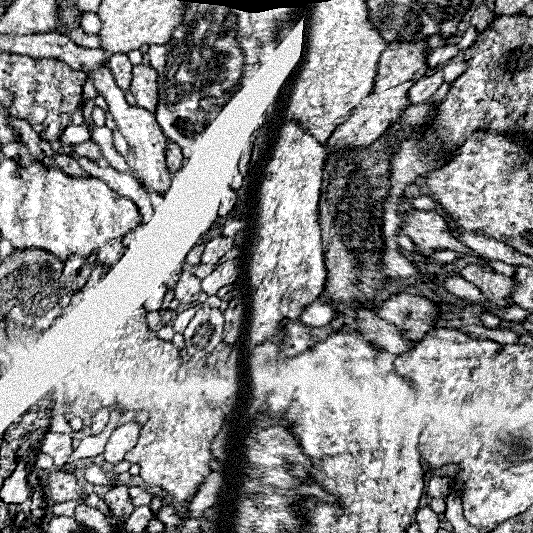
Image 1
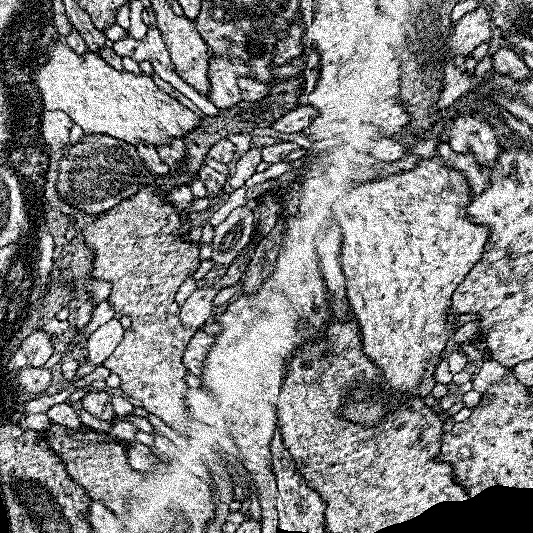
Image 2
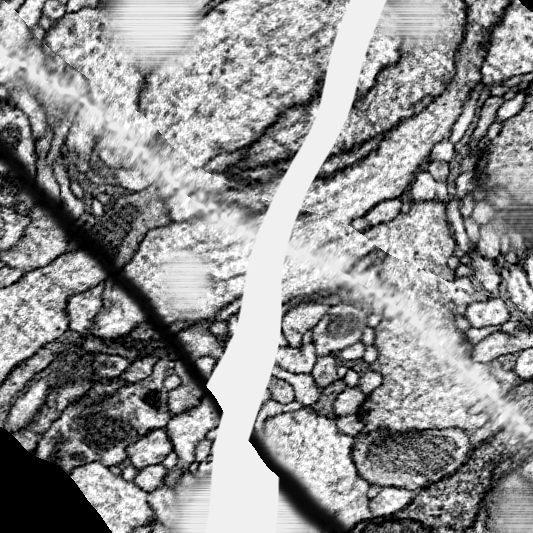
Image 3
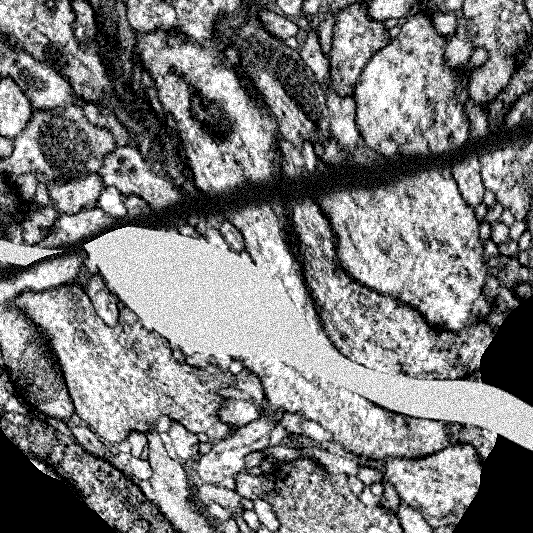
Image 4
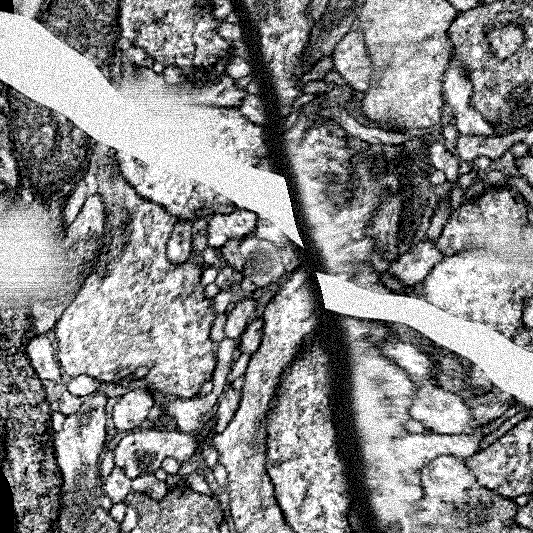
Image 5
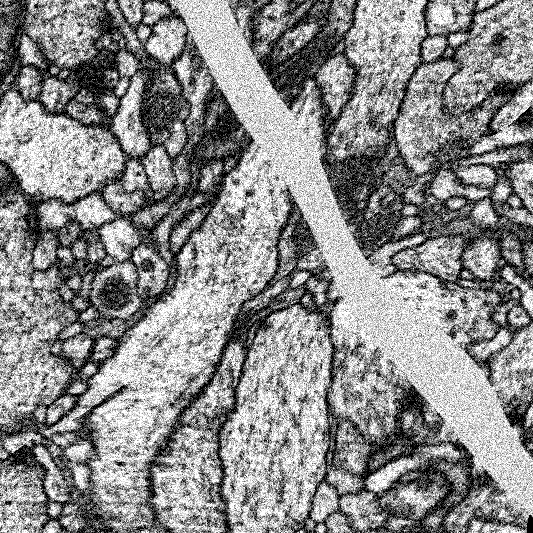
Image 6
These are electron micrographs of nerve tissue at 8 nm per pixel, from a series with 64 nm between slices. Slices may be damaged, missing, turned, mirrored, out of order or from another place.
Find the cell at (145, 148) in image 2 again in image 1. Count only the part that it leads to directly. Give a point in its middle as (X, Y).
(110, 251)

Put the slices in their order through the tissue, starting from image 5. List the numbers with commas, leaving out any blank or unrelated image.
5, 4, 6, 3, 1, 2

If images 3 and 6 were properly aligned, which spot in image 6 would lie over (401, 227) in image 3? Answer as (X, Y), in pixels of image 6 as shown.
(37, 406)

